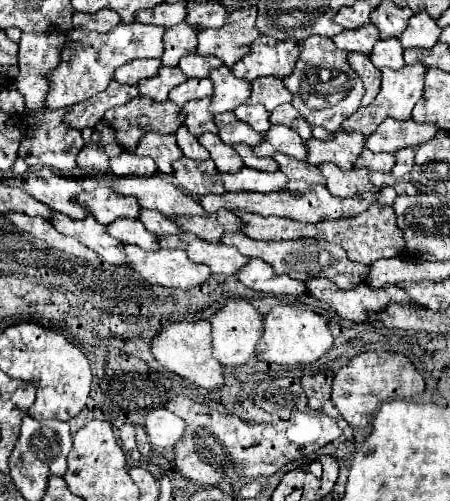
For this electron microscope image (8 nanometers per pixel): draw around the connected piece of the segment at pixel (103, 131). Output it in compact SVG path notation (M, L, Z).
M101 118L95 128L91 142L87 142L79 156L77 156L77 166L85 170L95 170L95 172L105 172L109 170L109 158L121 154L123 148L113 140L113 132L109 132L109 124L105 124L105 118Z

